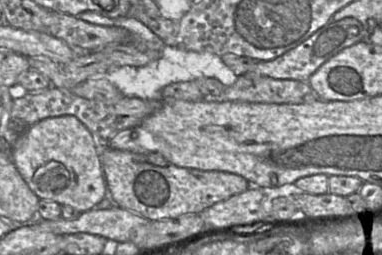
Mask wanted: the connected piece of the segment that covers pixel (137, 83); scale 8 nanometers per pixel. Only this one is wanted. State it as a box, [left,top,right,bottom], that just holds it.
[104,44,239,100]

